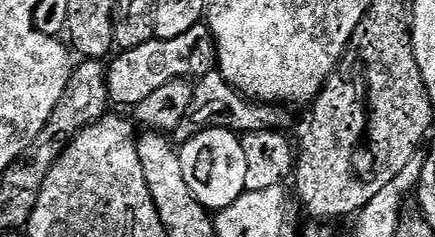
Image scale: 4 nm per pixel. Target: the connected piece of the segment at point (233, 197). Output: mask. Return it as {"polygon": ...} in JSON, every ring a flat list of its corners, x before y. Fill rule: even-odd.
{"polygon":[[208,125,208,128,195,135,196,142,182,151,184,174,188,176,188,184,209,212,223,212,245,194,247,157,239,138,239,134,229,126]]}

